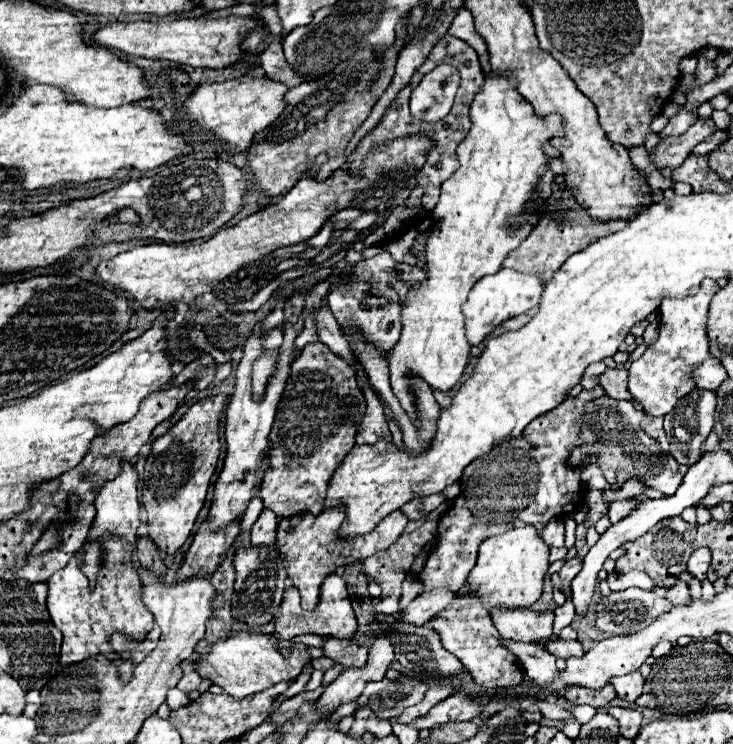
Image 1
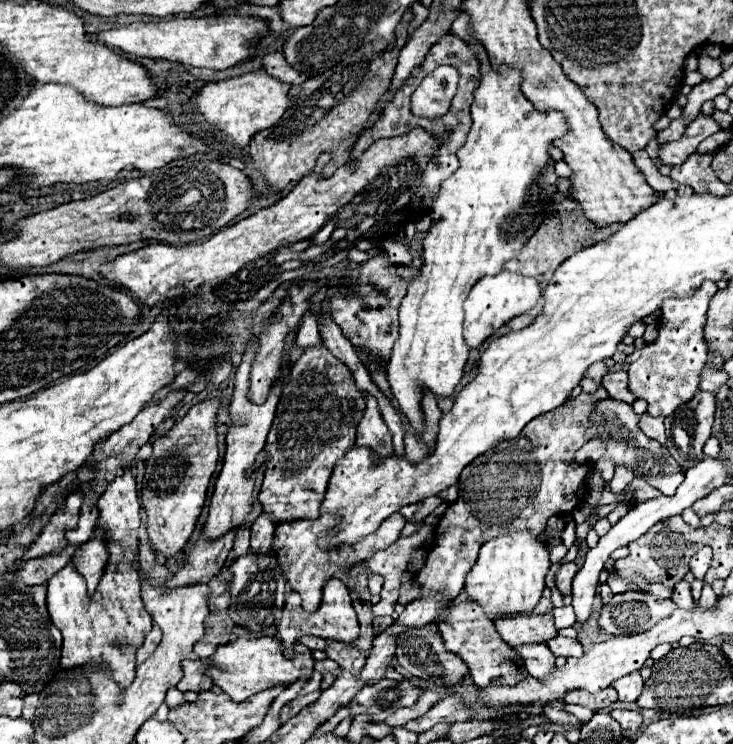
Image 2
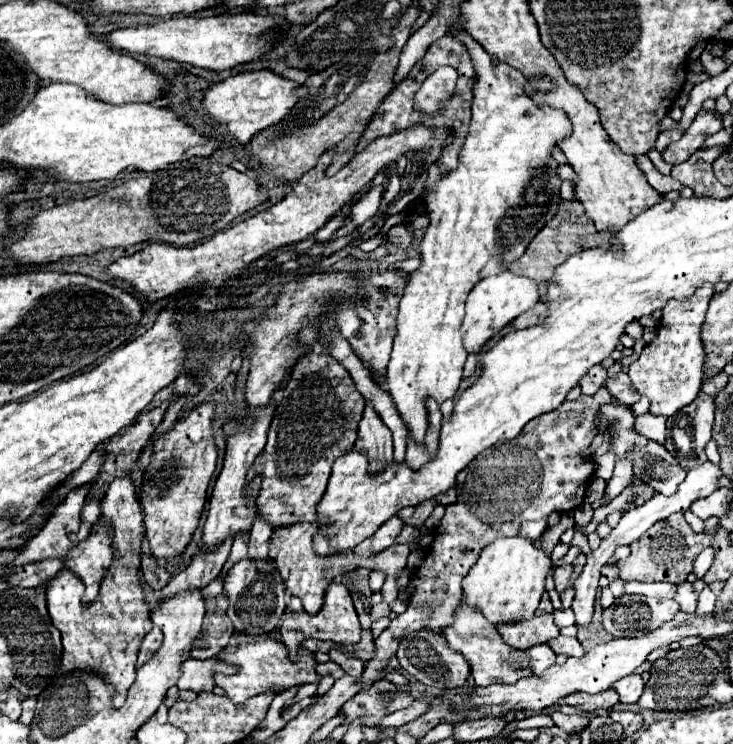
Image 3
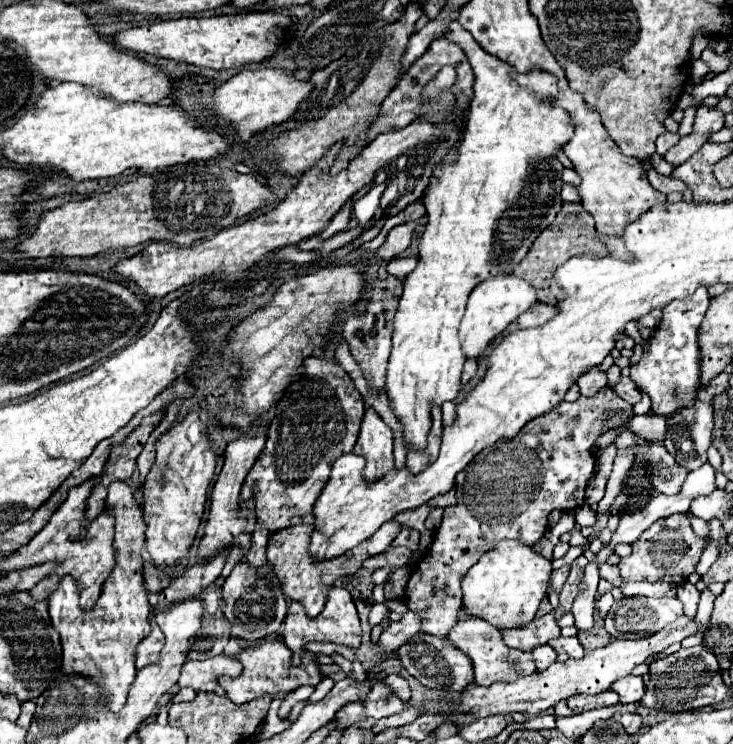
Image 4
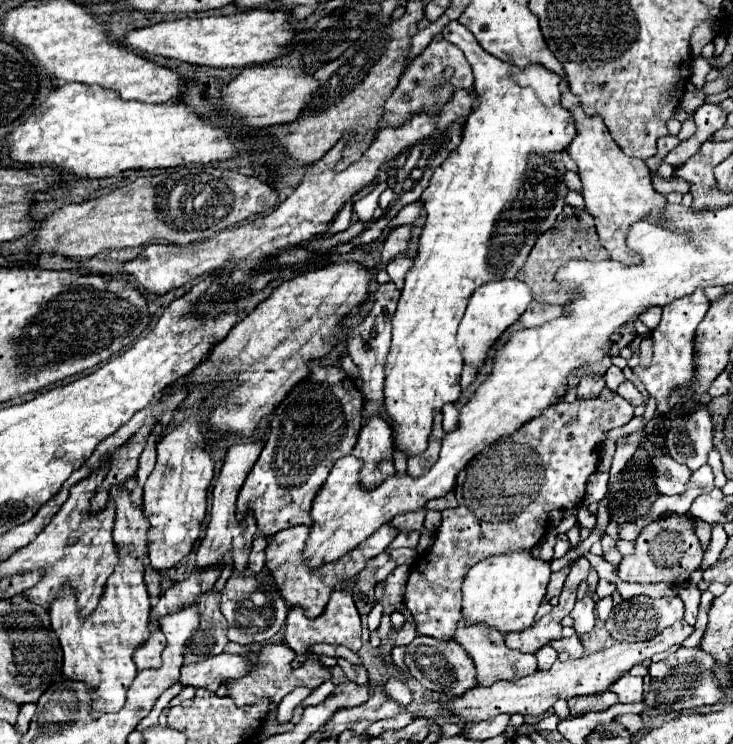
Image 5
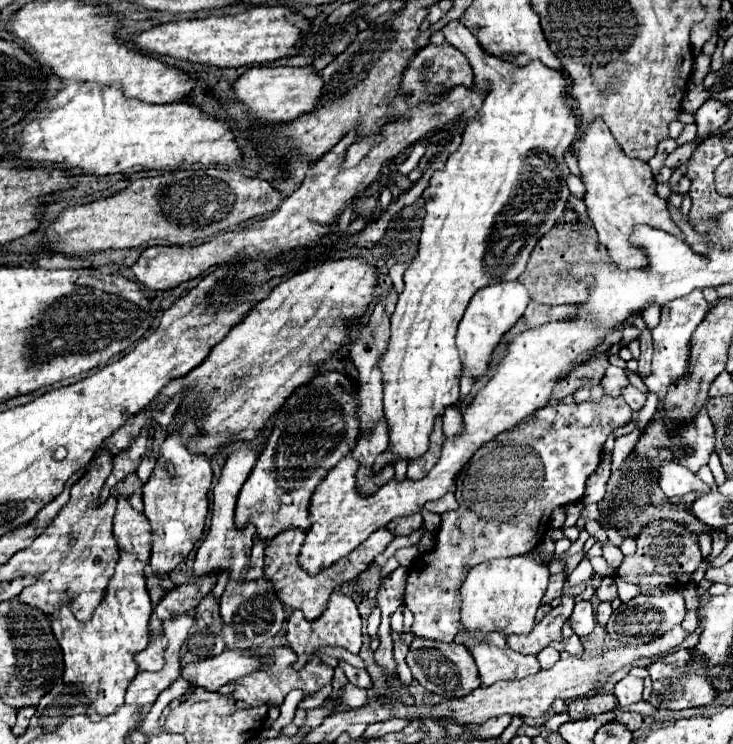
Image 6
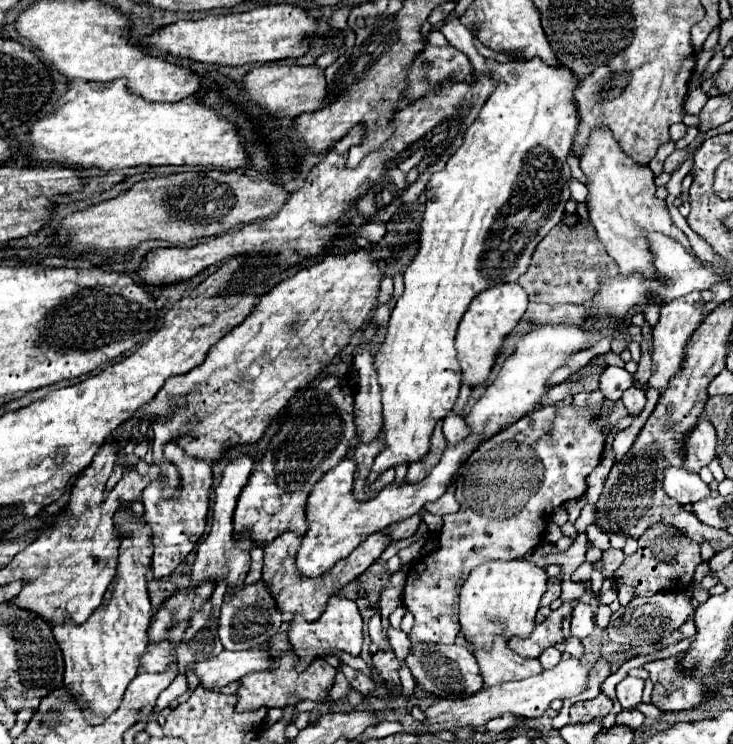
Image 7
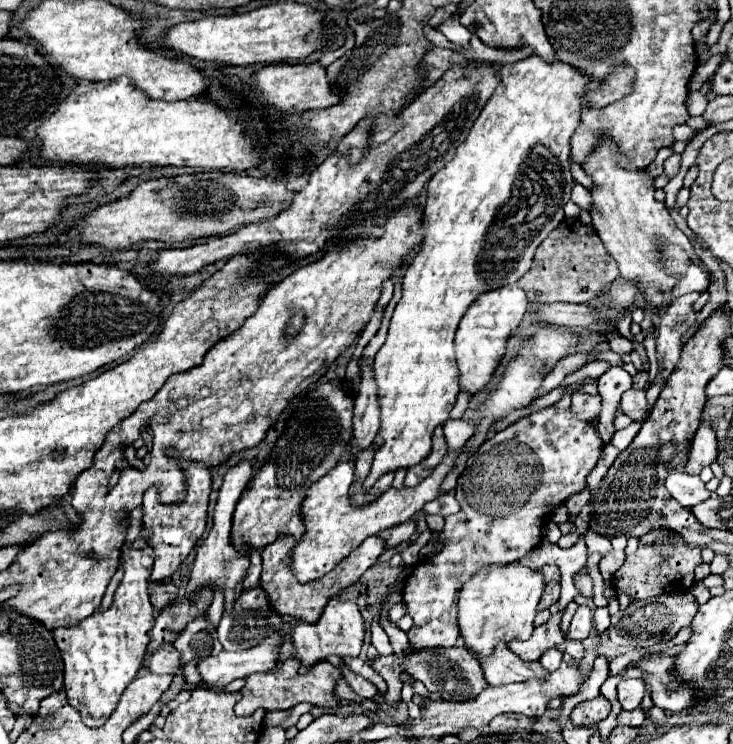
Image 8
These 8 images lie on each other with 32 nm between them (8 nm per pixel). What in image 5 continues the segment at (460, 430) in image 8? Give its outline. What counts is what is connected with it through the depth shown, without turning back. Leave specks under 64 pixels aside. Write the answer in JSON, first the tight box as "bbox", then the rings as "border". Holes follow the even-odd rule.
{"bbox":[442,404,458,432],"border":[[[446,404],[442,408],[442,414],[444,414],[444,432],[452,432],[458,428],[458,410],[454,404]]]}

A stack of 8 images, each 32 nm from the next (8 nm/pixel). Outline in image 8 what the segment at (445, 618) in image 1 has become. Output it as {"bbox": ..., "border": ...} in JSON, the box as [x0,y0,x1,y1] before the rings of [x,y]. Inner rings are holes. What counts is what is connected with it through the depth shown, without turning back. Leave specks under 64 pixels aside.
{"bbox":[478,644,548,686],"border":[[[498,644],[496,652],[492,656],[478,656],[478,662],[484,670],[486,682],[490,686],[504,686],[512,682],[526,682],[526,680],[544,680],[548,676],[548,670],[544,670],[538,662],[536,664],[524,664],[518,656],[514,656],[512,650],[508,650],[506,644]]]}

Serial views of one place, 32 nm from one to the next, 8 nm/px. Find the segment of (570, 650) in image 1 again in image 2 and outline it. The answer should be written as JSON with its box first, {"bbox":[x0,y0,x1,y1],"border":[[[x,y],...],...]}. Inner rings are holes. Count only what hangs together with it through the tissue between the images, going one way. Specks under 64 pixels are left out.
{"bbox":[546,636,582,656],"border":[[[556,636],[552,640],[546,642],[548,648],[556,654],[556,656],[582,656],[582,644],[574,638],[562,638],[562,636]]]}

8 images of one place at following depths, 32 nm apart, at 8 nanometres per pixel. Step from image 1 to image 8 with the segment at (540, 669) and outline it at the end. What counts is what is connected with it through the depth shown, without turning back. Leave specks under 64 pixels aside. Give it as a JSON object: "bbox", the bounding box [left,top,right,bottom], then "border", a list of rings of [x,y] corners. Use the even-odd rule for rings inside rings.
{"bbox":[540,648,562,672],"border":[[[556,648],[546,650],[546,652],[542,654],[542,658],[540,658],[540,664],[542,664],[546,670],[550,670],[550,672],[558,670],[560,664],[562,664],[562,652],[556,650]]]}

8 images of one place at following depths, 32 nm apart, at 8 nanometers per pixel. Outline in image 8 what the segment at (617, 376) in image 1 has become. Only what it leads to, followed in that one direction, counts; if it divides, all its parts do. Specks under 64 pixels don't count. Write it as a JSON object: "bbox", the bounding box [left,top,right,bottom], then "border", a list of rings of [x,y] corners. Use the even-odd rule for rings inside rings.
{"bbox":[620,388,648,422],"border":[[[630,388],[624,392],[620,400],[620,410],[632,420],[632,422],[644,422],[648,418],[648,400],[644,390],[634,390]]]}

